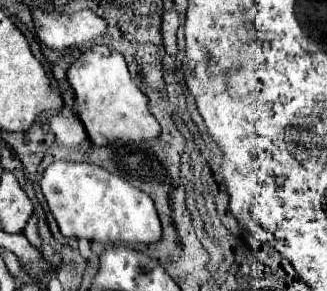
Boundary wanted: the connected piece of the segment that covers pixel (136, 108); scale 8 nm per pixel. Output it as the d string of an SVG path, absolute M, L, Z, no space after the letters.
M93 45L69 67L67 81L75 91L75 105L79 119L93 145L107 145L117 139L123 141L149 141L161 131L157 119L147 109L147 97L133 83L127 63L121 53L107 45Z

